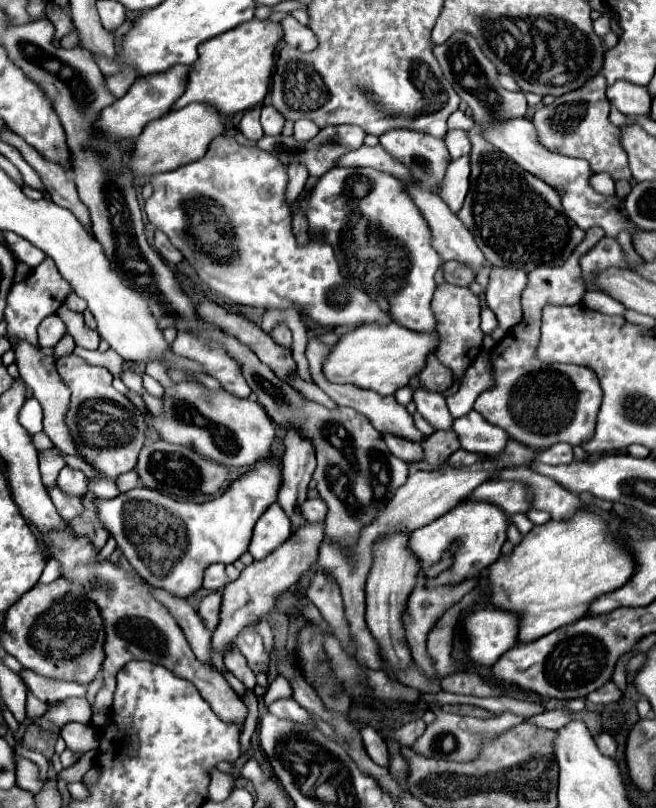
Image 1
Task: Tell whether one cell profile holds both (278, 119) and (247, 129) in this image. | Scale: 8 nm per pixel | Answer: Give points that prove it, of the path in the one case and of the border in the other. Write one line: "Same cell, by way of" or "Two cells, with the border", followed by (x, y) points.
Two cells, with the border (262, 106), (260, 122), (264, 134)

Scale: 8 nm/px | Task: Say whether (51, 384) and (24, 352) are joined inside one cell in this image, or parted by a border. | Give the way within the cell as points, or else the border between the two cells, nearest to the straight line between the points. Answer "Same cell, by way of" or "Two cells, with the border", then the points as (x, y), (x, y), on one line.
Same cell, by way of (42, 375)

